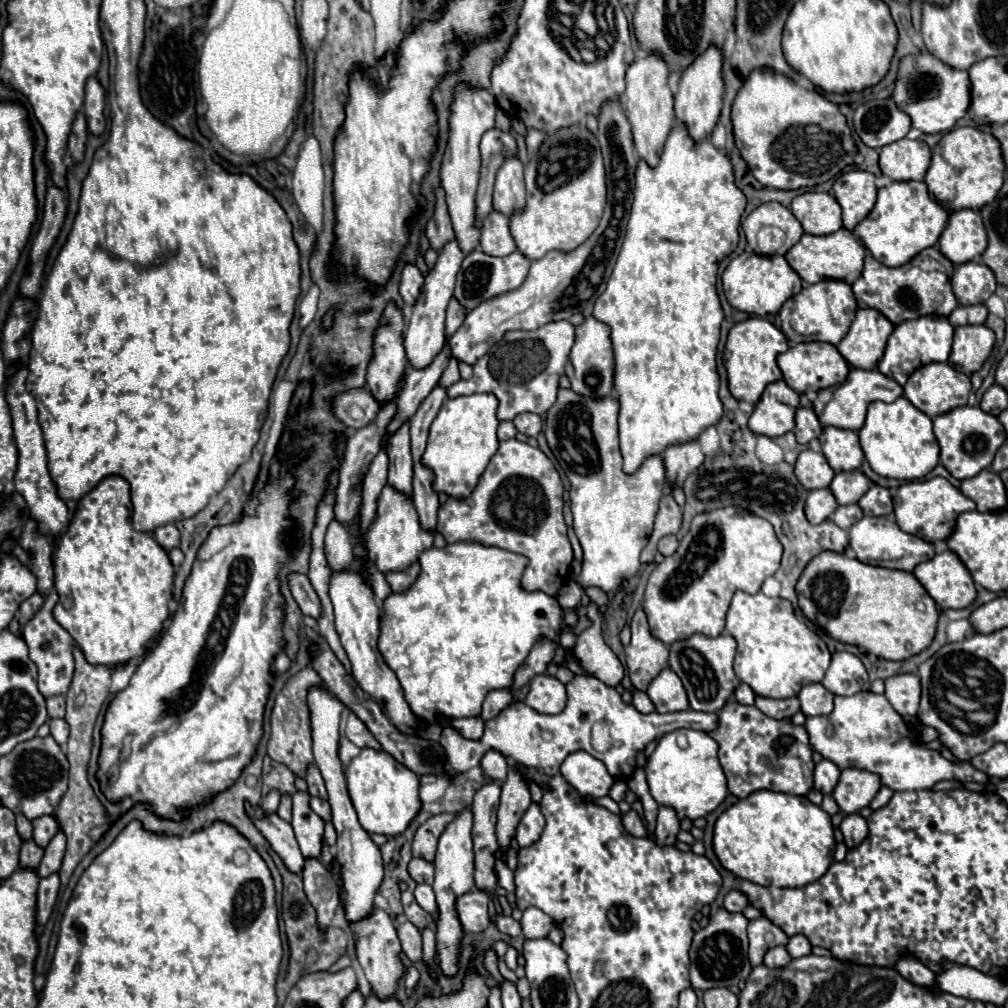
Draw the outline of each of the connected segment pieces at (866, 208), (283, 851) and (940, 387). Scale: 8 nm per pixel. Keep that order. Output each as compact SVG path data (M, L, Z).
M852 170L842 174L834 182L834 198L842 206L844 228L854 230L860 220L864 220L876 204L876 184L874 174L864 170Z
M248 808L248 816L252 816L252 822L256 824L256 828L260 828L262 836L270 842L272 850L284 860L286 868L292 872L300 872L304 864L304 856L298 848L292 826L286 820L282 820L278 814L260 818L256 814L256 808Z
M930 362L930 364L924 364L922 368L918 368L906 382L904 386L904 396L918 408L922 410L924 414L928 414L930 418L938 416L938 414L944 414L952 408L958 408L958 406L964 406L968 402L968 394L970 394L970 378L958 370L954 370L950 364L940 364L940 362Z

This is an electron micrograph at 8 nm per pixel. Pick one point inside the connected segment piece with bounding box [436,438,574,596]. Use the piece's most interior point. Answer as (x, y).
(520, 484)

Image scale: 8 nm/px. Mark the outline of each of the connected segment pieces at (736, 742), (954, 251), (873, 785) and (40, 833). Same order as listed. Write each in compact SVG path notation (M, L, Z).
M728 700L718 712L718 728L708 732L718 742L718 760L728 778L728 790L736 798L746 798L756 790L786 792L806 796L814 788L814 760L808 732L792 720L772 720L756 706Z
M962 208L950 214L948 226L938 240L938 248L952 264L964 264L982 254L986 242L982 216L976 210Z
M846 768L842 770L832 796L844 814L856 814L874 800L880 786L880 776L874 772Z
M40 816L32 820L32 824L34 824L34 840L40 846L46 846L52 840L52 836L58 832L58 824L54 816Z

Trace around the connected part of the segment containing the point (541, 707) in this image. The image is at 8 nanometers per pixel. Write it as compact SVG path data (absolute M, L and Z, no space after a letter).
M540 674L530 680L526 704L542 714L558 714L566 706L566 688L550 674Z

